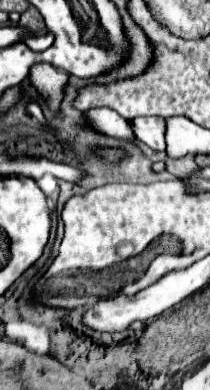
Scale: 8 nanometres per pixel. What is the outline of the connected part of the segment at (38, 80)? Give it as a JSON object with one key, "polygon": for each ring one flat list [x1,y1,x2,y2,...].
{"polygon":[[38,63,32,67,28,79,48,99,48,105,56,111,62,101,62,89,68,81,66,73,48,63]]}

